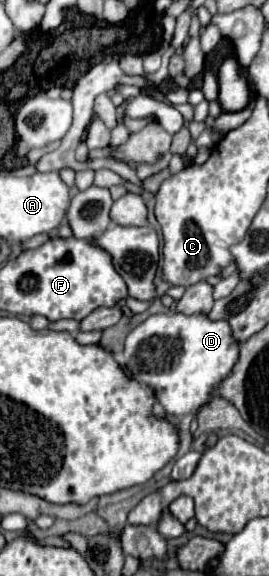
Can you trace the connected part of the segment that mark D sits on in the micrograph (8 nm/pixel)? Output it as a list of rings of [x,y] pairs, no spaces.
[[[208,313],[152,315],[126,337],[124,363],[136,381],[156,391],[158,403],[168,415],[180,417],[196,413],[212,399],[214,389],[232,375],[240,345],[226,319],[214,321]]]

